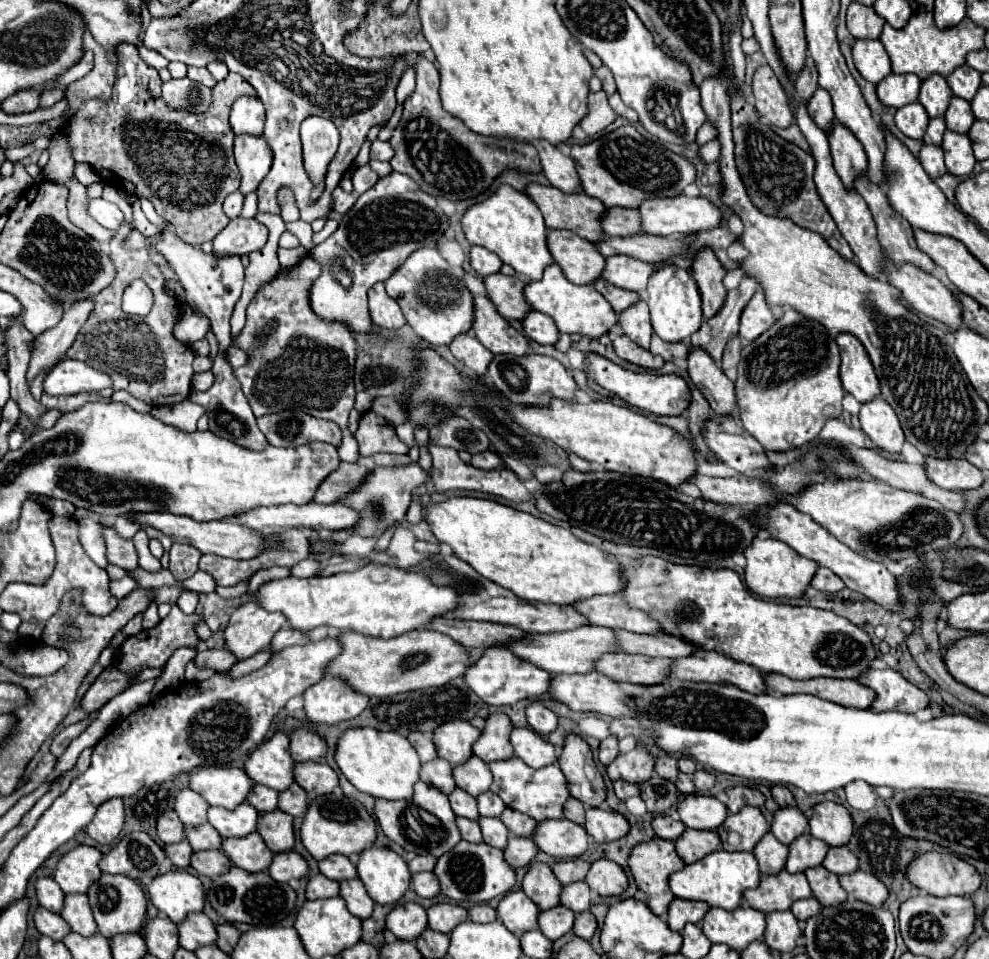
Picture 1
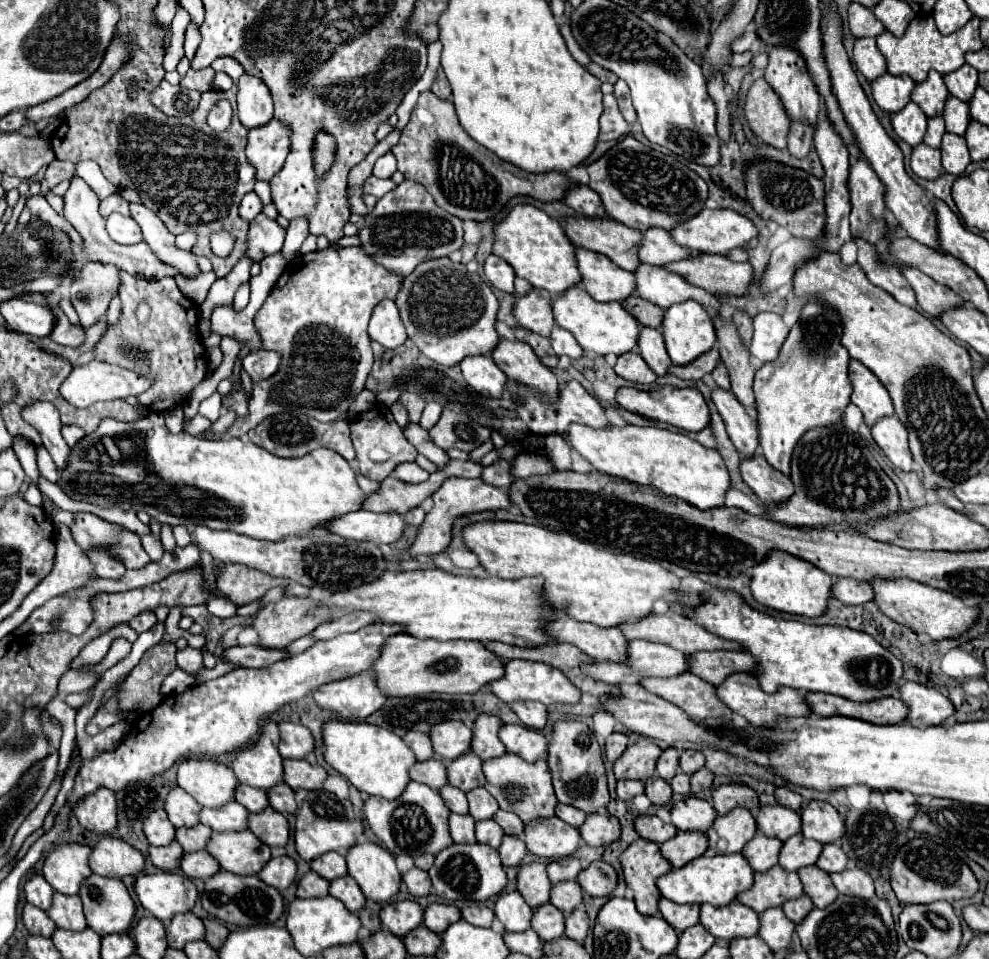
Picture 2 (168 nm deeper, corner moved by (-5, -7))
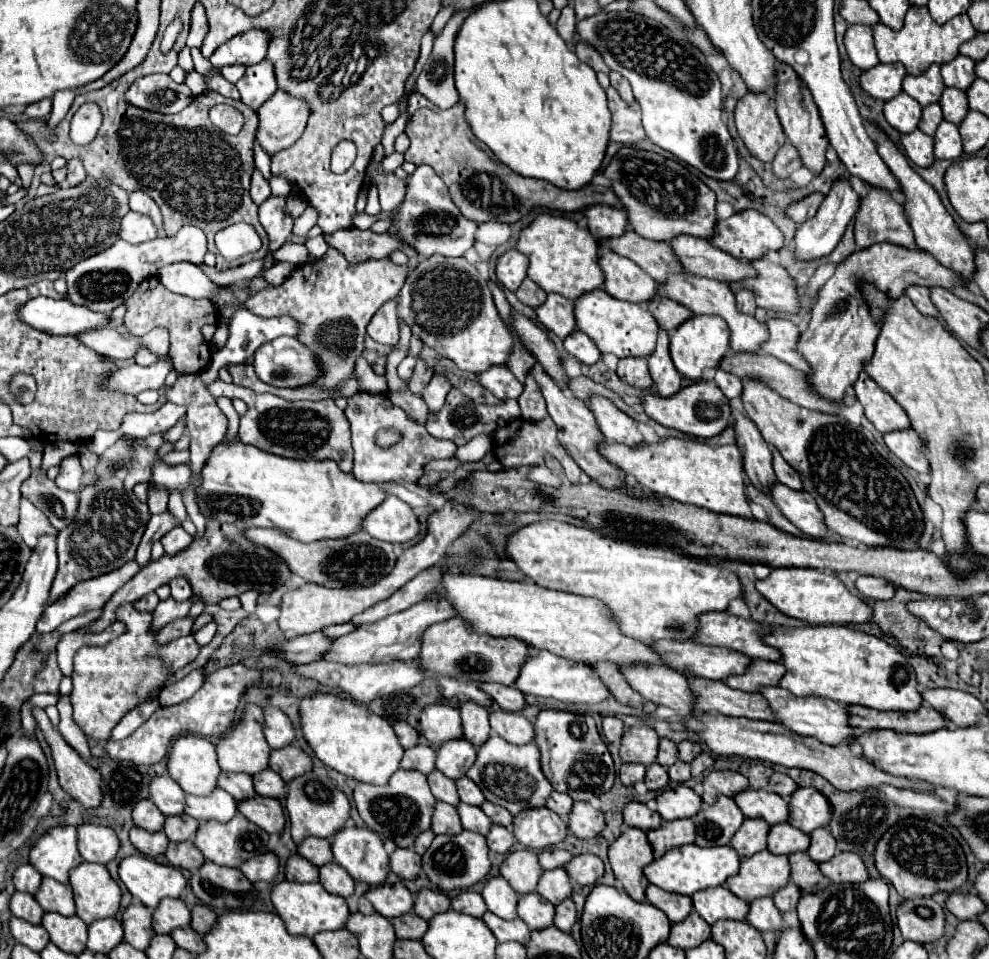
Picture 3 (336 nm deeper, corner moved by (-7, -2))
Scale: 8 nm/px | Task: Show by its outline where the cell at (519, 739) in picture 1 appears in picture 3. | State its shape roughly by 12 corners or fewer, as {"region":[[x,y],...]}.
{"region":[[495,710],[491,730],[507,742],[533,740],[533,724],[521,712]]}

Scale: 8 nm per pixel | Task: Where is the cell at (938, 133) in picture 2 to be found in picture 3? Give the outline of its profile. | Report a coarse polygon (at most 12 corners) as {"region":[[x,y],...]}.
{"region":[[941,106],[923,108],[919,128],[933,136],[943,120]]}

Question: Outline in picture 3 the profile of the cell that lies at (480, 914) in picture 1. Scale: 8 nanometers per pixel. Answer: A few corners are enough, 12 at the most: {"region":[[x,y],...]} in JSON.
{"region":[[469,890],[451,900],[457,912],[481,918],[487,912],[483,896]]}

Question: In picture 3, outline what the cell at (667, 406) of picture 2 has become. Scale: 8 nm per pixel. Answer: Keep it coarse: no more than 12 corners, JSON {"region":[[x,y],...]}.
{"region":[[713,380],[643,408],[661,426],[713,438],[729,426],[729,400]]}

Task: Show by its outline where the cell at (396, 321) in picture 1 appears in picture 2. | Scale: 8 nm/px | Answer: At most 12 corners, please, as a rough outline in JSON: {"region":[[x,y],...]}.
{"region":[[391,299],[371,315],[369,335],[387,349],[407,341],[407,331]]}

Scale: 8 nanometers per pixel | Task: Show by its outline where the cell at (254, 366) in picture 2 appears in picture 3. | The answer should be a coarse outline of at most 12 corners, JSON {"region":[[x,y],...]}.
{"region":[[297,338],[255,352],[255,372],[277,388],[309,386],[321,360]]}

